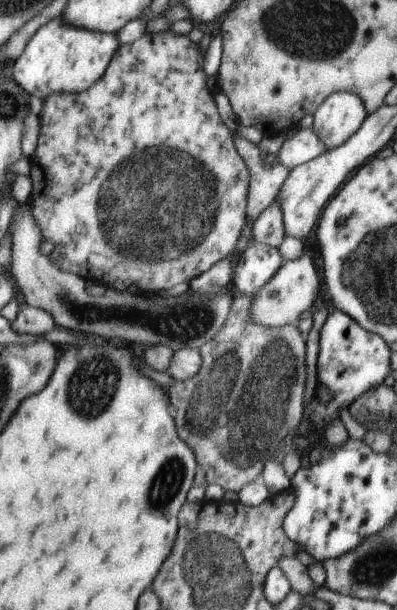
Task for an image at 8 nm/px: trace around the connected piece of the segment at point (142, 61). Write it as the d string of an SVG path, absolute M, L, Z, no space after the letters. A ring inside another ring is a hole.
M171 29L157 32L157 34L145 33L133 44L120 45L117 48L105 74L89 90L77 94L51 94L42 101L43 109L38 116L41 121L41 132L35 154L30 159L31 170L28 177L31 180L33 192L31 192L28 205L33 212L33 218L39 224L44 240L54 244L50 258L56 261L55 266L59 264L58 267L63 272L73 272L84 279L94 279L105 288L146 294L147 289L173 288L175 284L181 284L182 281L188 283L207 272L214 263L232 254L247 224L247 199L251 174L243 157L235 148L232 132L222 122L214 93L207 88L204 62L205 51L201 49L199 42L193 42L187 35L176 34Z

